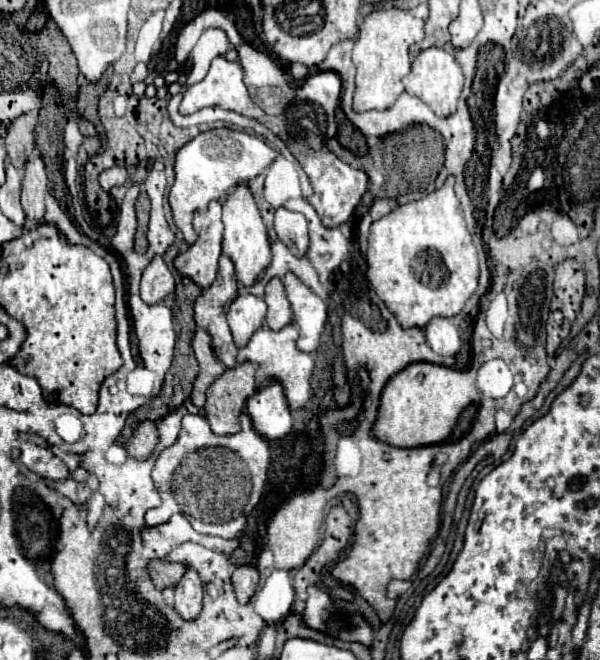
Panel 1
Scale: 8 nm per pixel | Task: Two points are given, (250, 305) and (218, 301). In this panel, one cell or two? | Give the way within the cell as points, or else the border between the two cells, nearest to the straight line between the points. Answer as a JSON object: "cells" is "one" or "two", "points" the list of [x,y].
{"cells":"two","points":[[239,293],[226,314],[234,344],[239,349]]}

